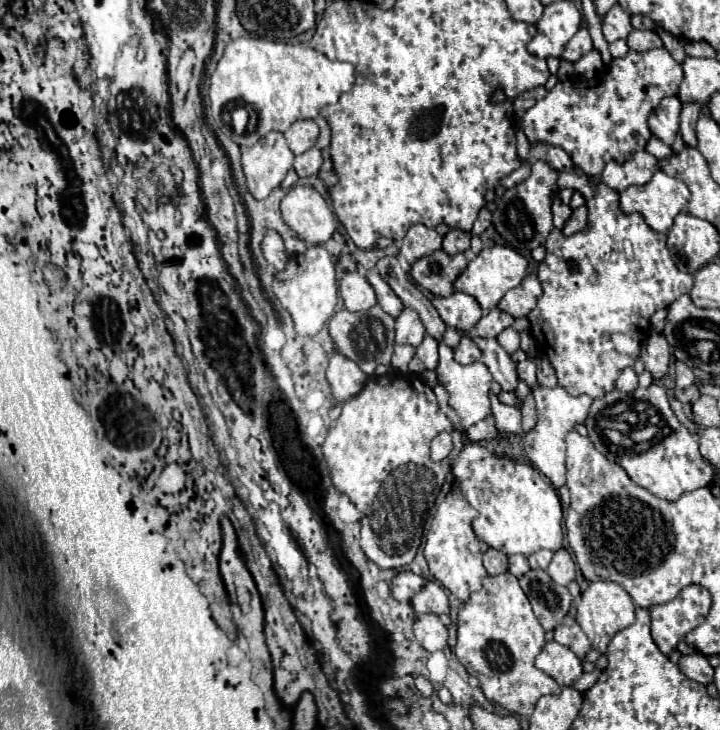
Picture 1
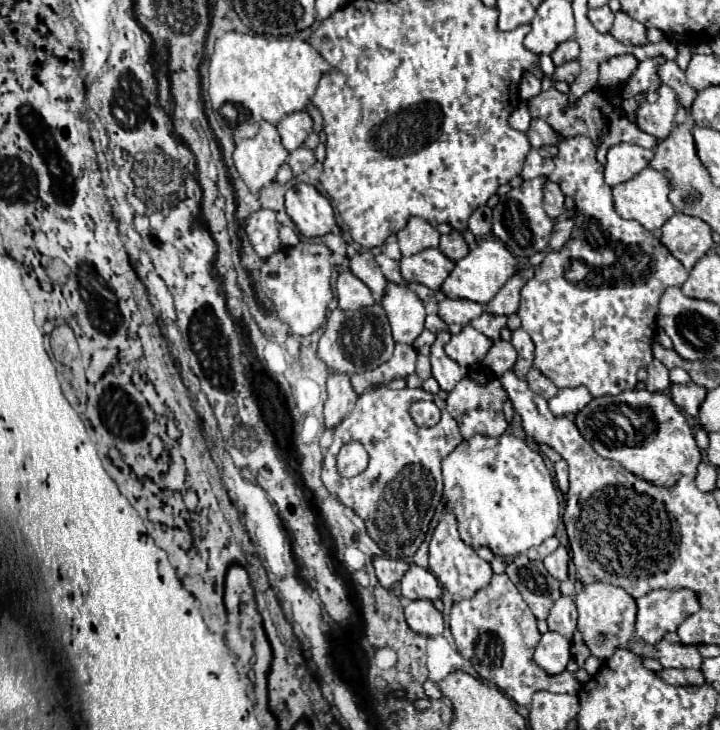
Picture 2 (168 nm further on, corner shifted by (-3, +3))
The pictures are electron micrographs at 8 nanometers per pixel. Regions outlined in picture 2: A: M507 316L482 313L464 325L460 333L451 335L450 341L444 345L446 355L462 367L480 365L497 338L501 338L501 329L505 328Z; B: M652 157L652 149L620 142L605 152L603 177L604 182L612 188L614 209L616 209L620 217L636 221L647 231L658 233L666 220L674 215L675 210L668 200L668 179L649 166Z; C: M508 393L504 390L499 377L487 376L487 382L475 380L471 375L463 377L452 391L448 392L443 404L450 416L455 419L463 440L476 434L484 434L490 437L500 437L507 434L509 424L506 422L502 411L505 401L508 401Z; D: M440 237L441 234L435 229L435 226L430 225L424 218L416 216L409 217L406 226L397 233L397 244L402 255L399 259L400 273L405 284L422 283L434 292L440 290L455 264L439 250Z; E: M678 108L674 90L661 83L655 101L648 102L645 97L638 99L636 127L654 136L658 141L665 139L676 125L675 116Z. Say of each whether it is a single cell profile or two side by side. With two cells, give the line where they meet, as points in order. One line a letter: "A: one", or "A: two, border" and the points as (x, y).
A: two, border (468, 324), (480, 332), (492, 341)
B: two, border (648, 166), (645, 166), (625, 181), (614, 184), (611, 187)
C: one
D: two, border (438, 248), (424, 248), (414, 254), (402, 256)
E: one

